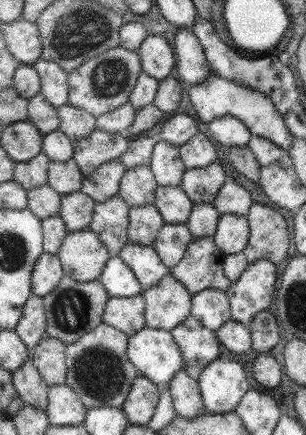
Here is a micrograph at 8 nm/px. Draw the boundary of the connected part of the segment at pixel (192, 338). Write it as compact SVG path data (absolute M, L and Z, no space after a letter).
M191 314L168 332L178 345L184 367L202 368L219 356L219 344L211 330L205 329Z

